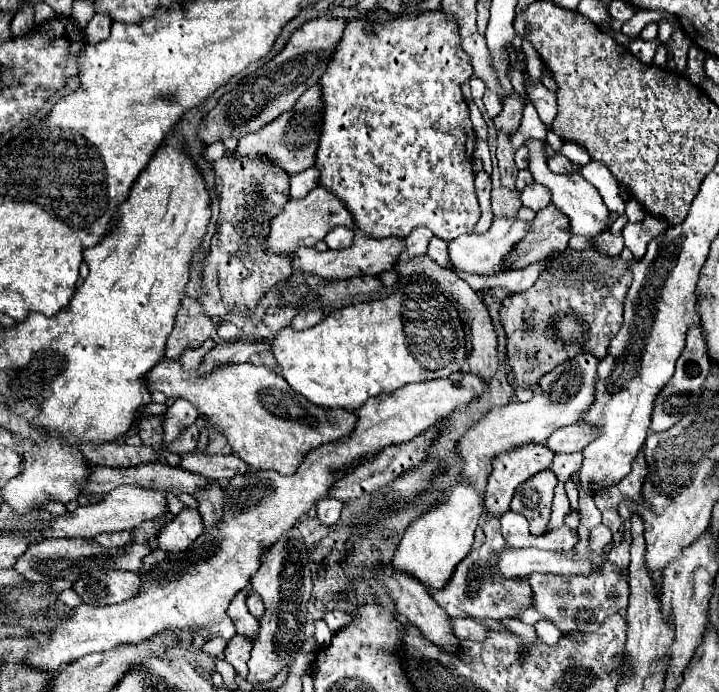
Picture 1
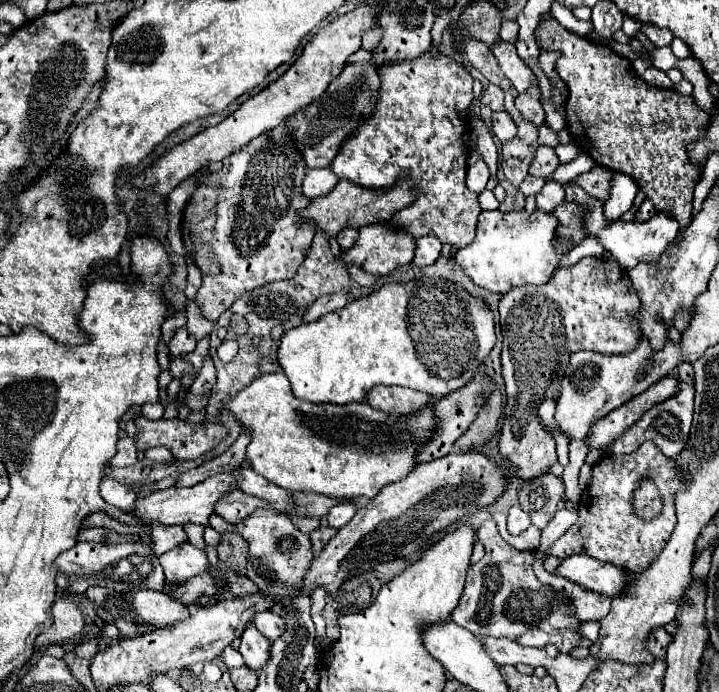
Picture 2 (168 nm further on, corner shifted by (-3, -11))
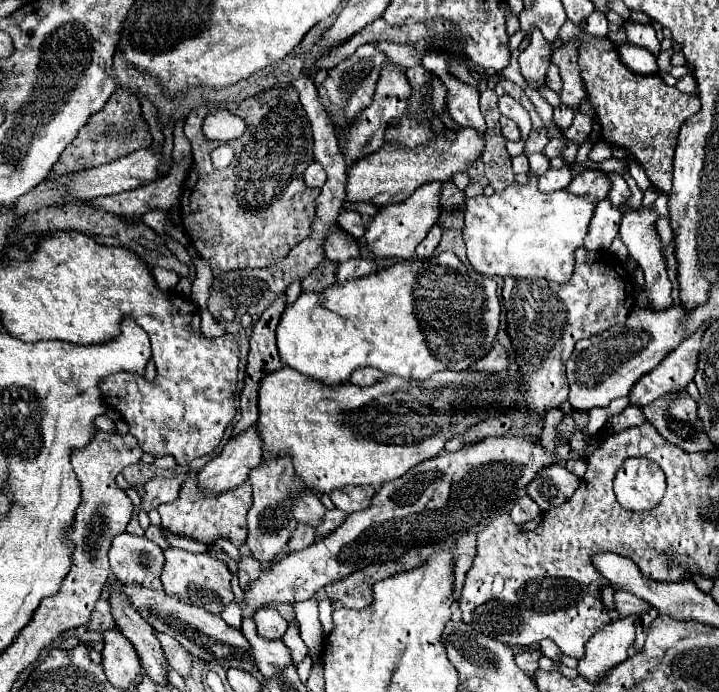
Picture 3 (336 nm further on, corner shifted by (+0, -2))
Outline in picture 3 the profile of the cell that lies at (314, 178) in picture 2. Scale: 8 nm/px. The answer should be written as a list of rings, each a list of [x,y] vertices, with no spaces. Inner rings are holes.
[[[313,162],[307,170],[305,170],[305,184],[311,188],[321,188],[327,180],[327,174],[323,170],[323,166],[319,166],[319,162]]]

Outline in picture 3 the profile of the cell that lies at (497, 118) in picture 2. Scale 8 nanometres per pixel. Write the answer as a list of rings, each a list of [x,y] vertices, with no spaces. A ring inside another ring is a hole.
[[[501,116],[499,124],[501,124],[501,132],[503,132],[503,136],[505,136],[507,140],[513,140],[513,142],[519,142],[519,140],[521,140],[519,128],[517,128],[517,124],[515,124],[513,120],[509,120],[507,116]]]

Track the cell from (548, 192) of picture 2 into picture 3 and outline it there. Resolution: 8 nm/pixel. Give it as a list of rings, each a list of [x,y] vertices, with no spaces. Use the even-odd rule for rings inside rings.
[[[563,166],[563,168],[549,168],[549,170],[539,178],[539,190],[541,190],[541,192],[563,190],[563,188],[569,186],[571,180],[573,180],[573,174],[571,174],[569,166]]]

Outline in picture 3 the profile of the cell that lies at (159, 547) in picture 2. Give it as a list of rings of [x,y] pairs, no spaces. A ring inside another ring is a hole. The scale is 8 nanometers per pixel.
[[[191,474],[179,490],[179,496],[175,502],[162,504],[156,508],[161,524],[165,530],[187,536],[193,540],[199,540],[203,544],[213,544],[217,538],[227,538],[231,540],[237,548],[245,544],[247,538],[247,512],[251,508],[251,484],[249,480],[219,494],[207,494],[205,490],[199,488],[197,484],[197,474]]]

